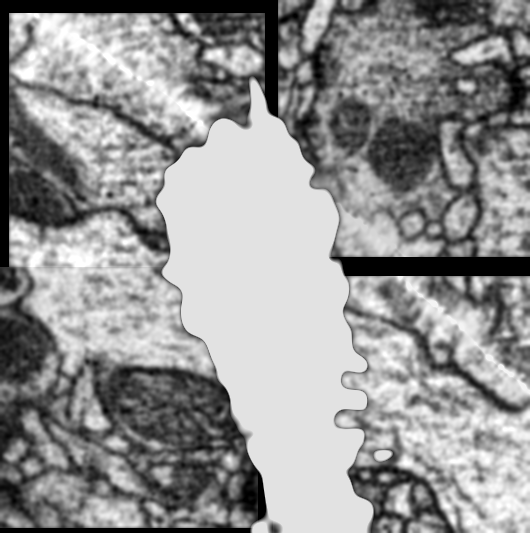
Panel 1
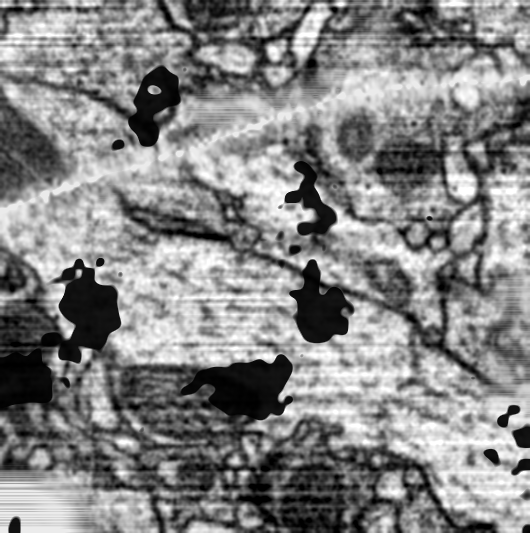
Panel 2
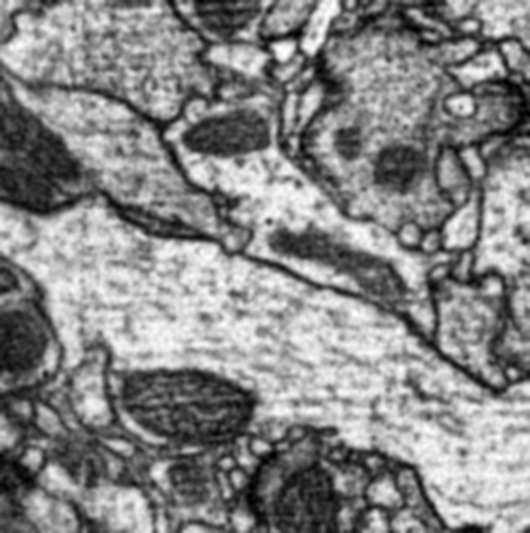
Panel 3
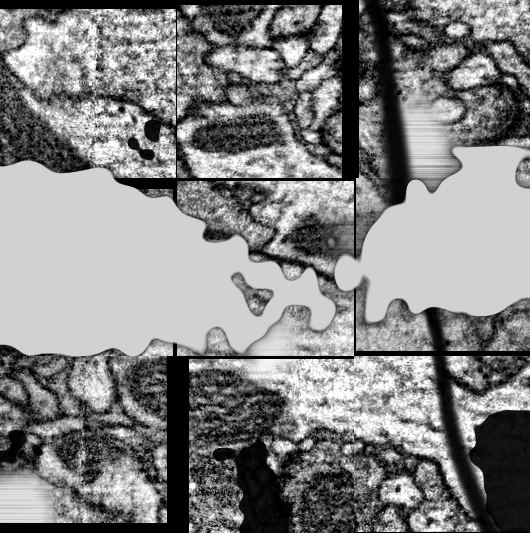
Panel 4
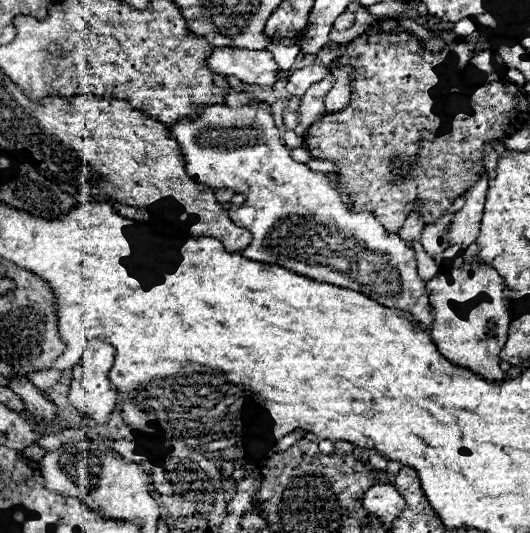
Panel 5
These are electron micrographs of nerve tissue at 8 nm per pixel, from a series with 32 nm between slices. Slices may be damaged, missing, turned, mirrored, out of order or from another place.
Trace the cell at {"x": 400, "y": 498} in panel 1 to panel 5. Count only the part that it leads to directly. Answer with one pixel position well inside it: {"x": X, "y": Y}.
{"x": 383, "y": 499}

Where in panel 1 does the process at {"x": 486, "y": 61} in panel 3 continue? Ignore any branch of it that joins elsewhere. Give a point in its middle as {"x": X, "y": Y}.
{"x": 495, "y": 49}

